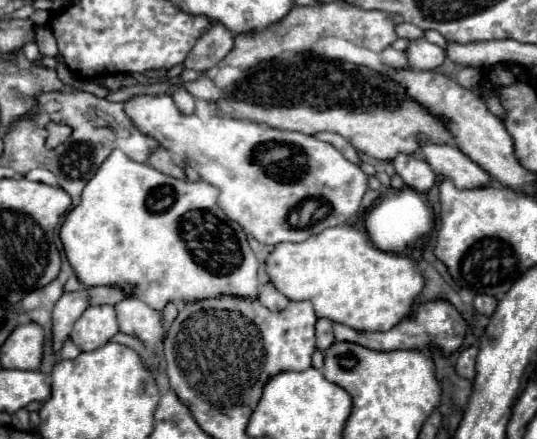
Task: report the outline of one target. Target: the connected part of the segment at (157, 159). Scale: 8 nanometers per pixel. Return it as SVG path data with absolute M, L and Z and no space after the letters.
M156 149L156 151L150 155L150 165L152 165L154 169L158 169L160 173L170 175L170 177L174 177L174 179L182 179L182 181L188 179L186 173L184 173L184 167L180 167L178 163L174 163L174 161L170 159L170 151L166 151L166 149Z

